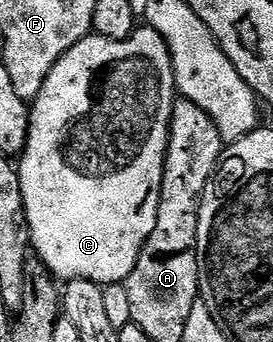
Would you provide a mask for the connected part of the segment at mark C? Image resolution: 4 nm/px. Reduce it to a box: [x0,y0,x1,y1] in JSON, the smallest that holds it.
[18,27,178,287]

